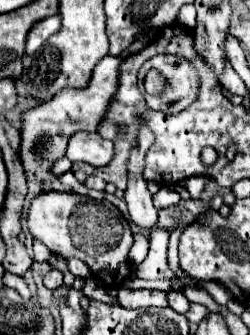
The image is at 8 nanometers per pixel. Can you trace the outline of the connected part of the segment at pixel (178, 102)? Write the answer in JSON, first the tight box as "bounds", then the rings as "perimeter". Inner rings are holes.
{"bounds":[138,55,197,114],"perimeter":[[[155,55],[138,72],[138,87],[151,109],[176,114],[197,99],[197,71],[181,55]],[[151,69],[157,69],[165,79],[165,89],[159,95],[145,91],[145,75]]]}

